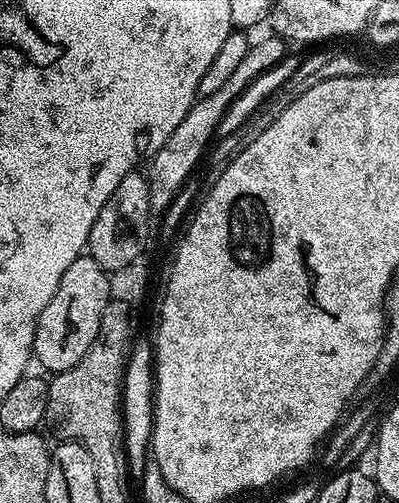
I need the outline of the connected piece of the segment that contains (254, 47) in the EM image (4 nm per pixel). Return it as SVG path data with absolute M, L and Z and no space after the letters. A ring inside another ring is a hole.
M278 37L270 38L263 39L260 43L258 41L252 42L249 53L245 53L241 65L229 77L229 81L225 81L225 85L221 85L221 89L217 89L217 93L209 93L196 98L194 105L189 109L189 113L185 113L181 125L177 125L177 129L173 129L169 141L165 141L165 145L160 151L156 151L150 156L151 168L146 168L145 174L147 183L151 186L149 189L149 205L152 212L163 213L177 197L179 191L182 191L185 187L186 179L190 177L191 170L198 165L199 158L202 157L203 150L206 149L207 142L210 141L211 134L215 131L215 126L226 117L231 102L258 75L265 74L270 67L275 67L282 61L283 54L289 50L288 44Z

